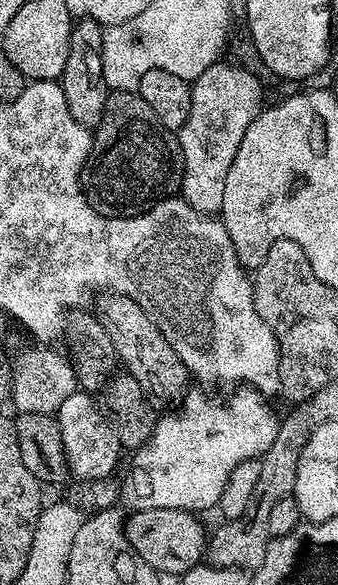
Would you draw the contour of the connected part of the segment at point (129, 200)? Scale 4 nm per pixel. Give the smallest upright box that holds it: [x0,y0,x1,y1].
[81,89,183,217]

